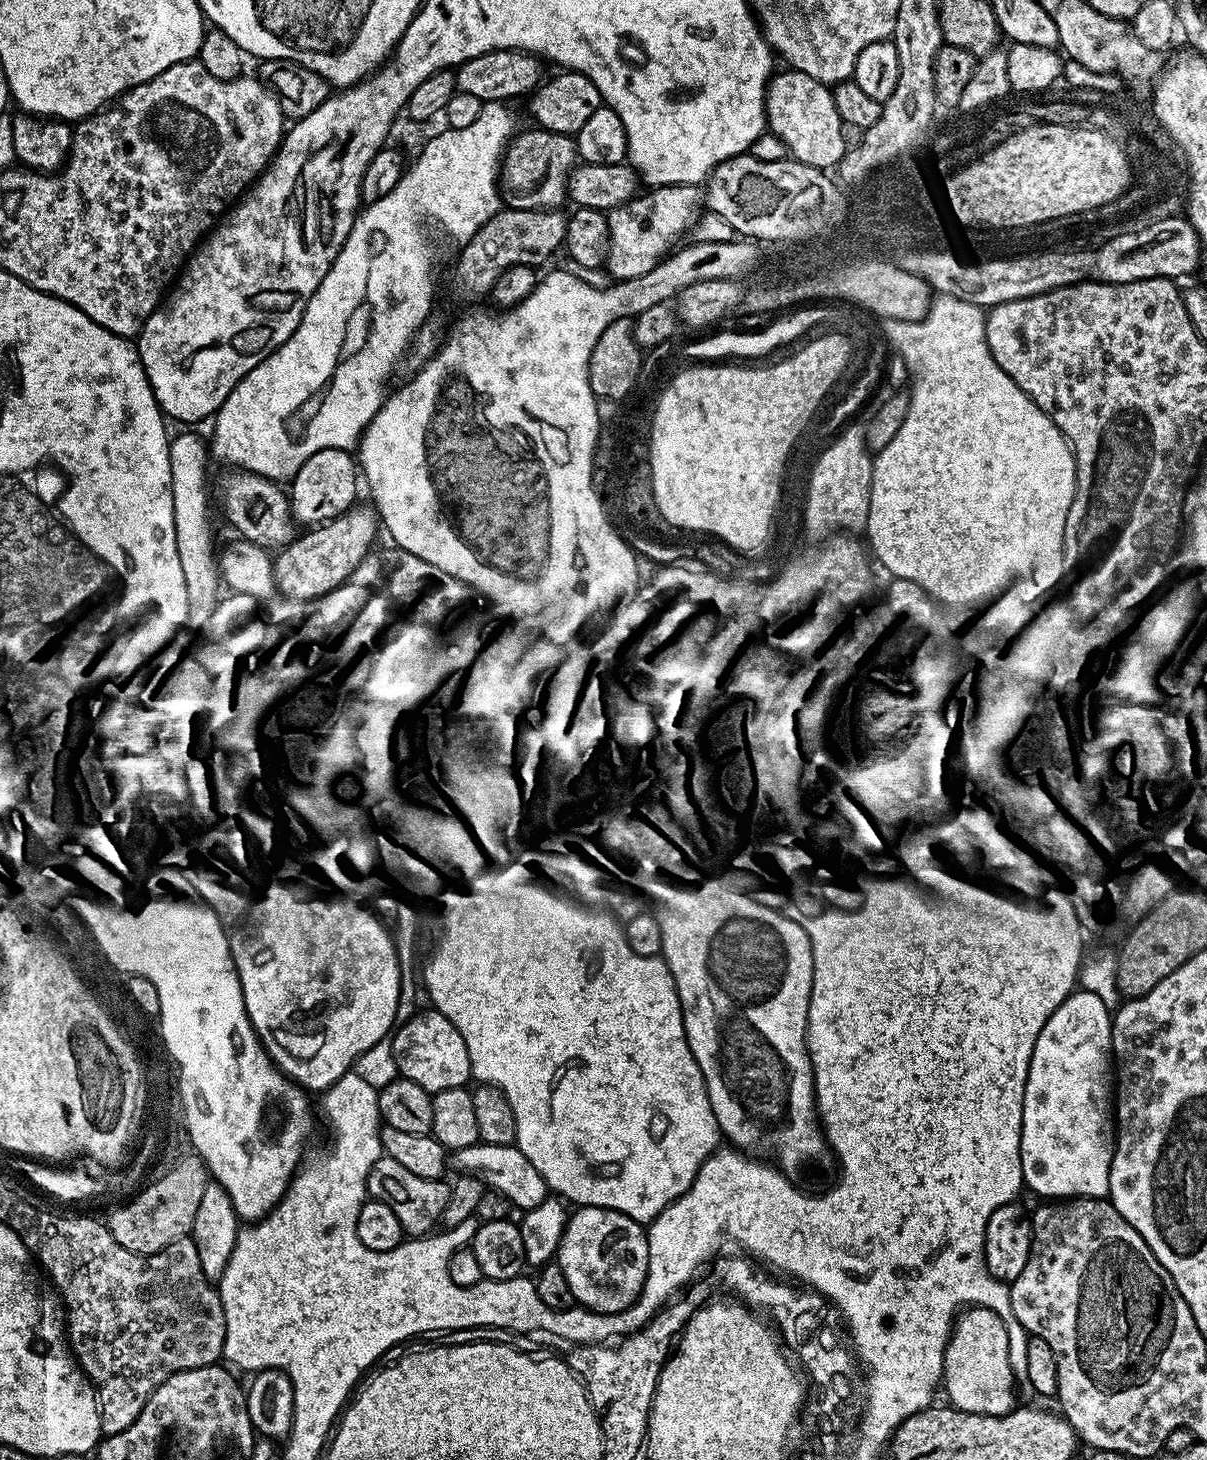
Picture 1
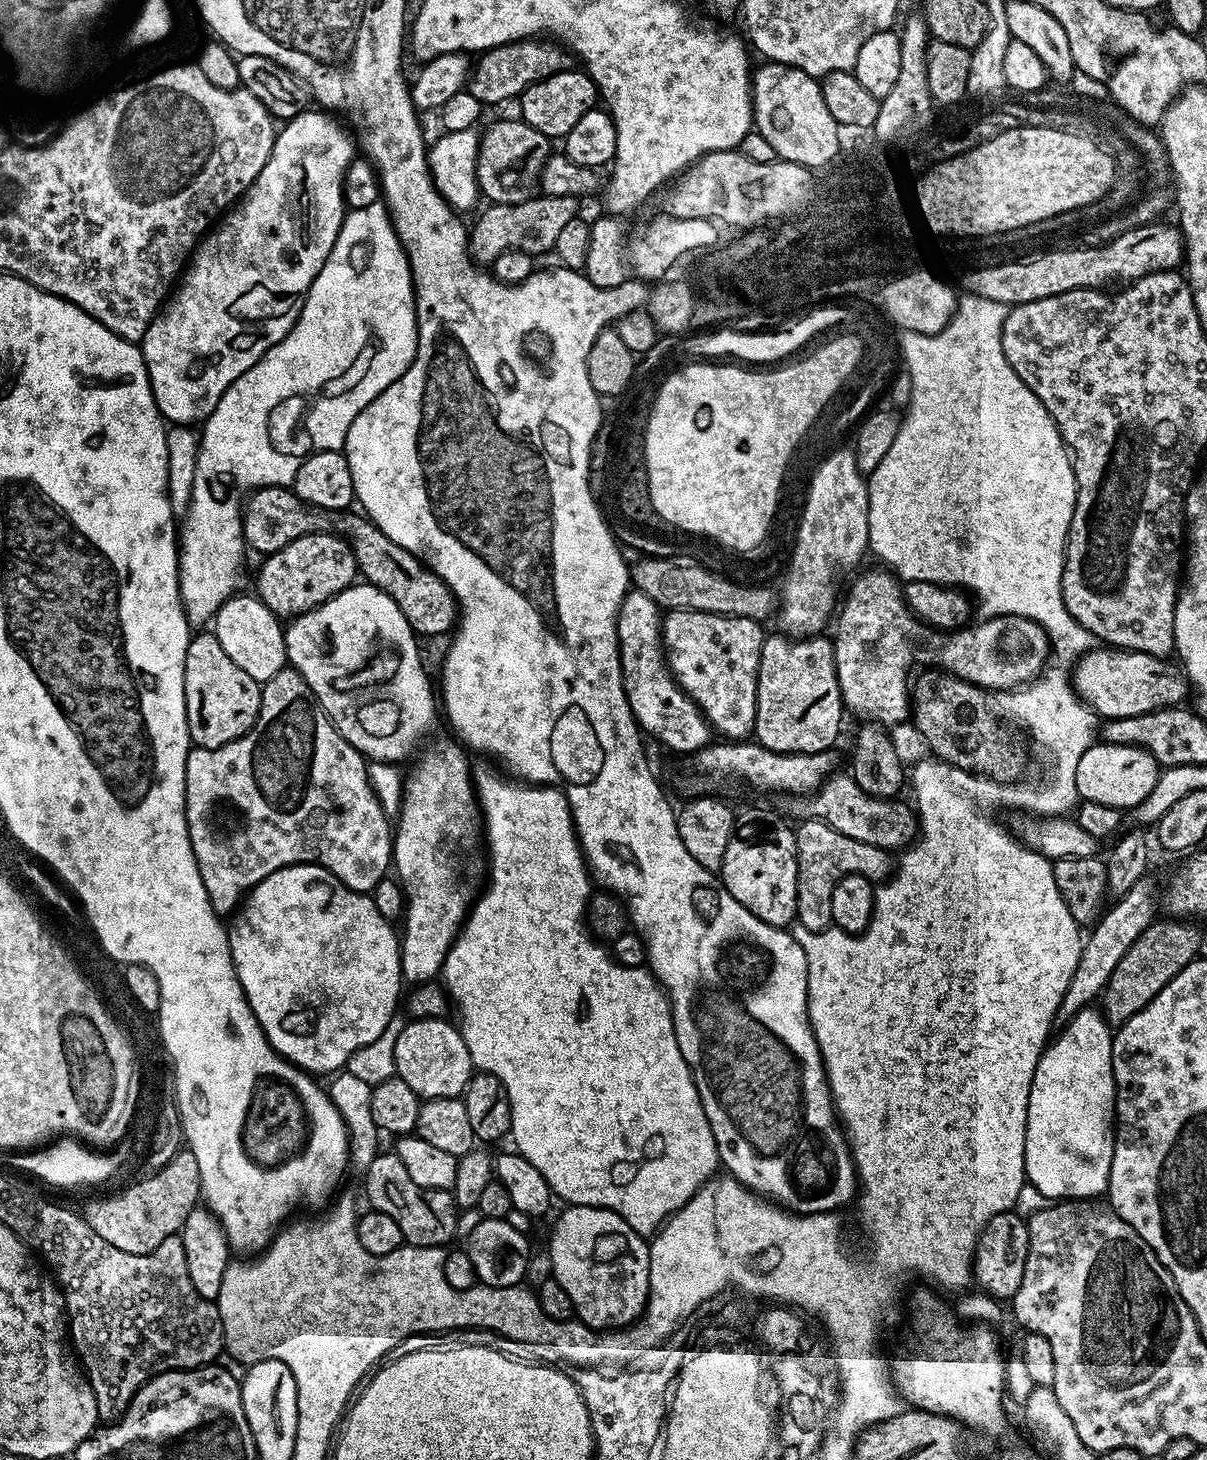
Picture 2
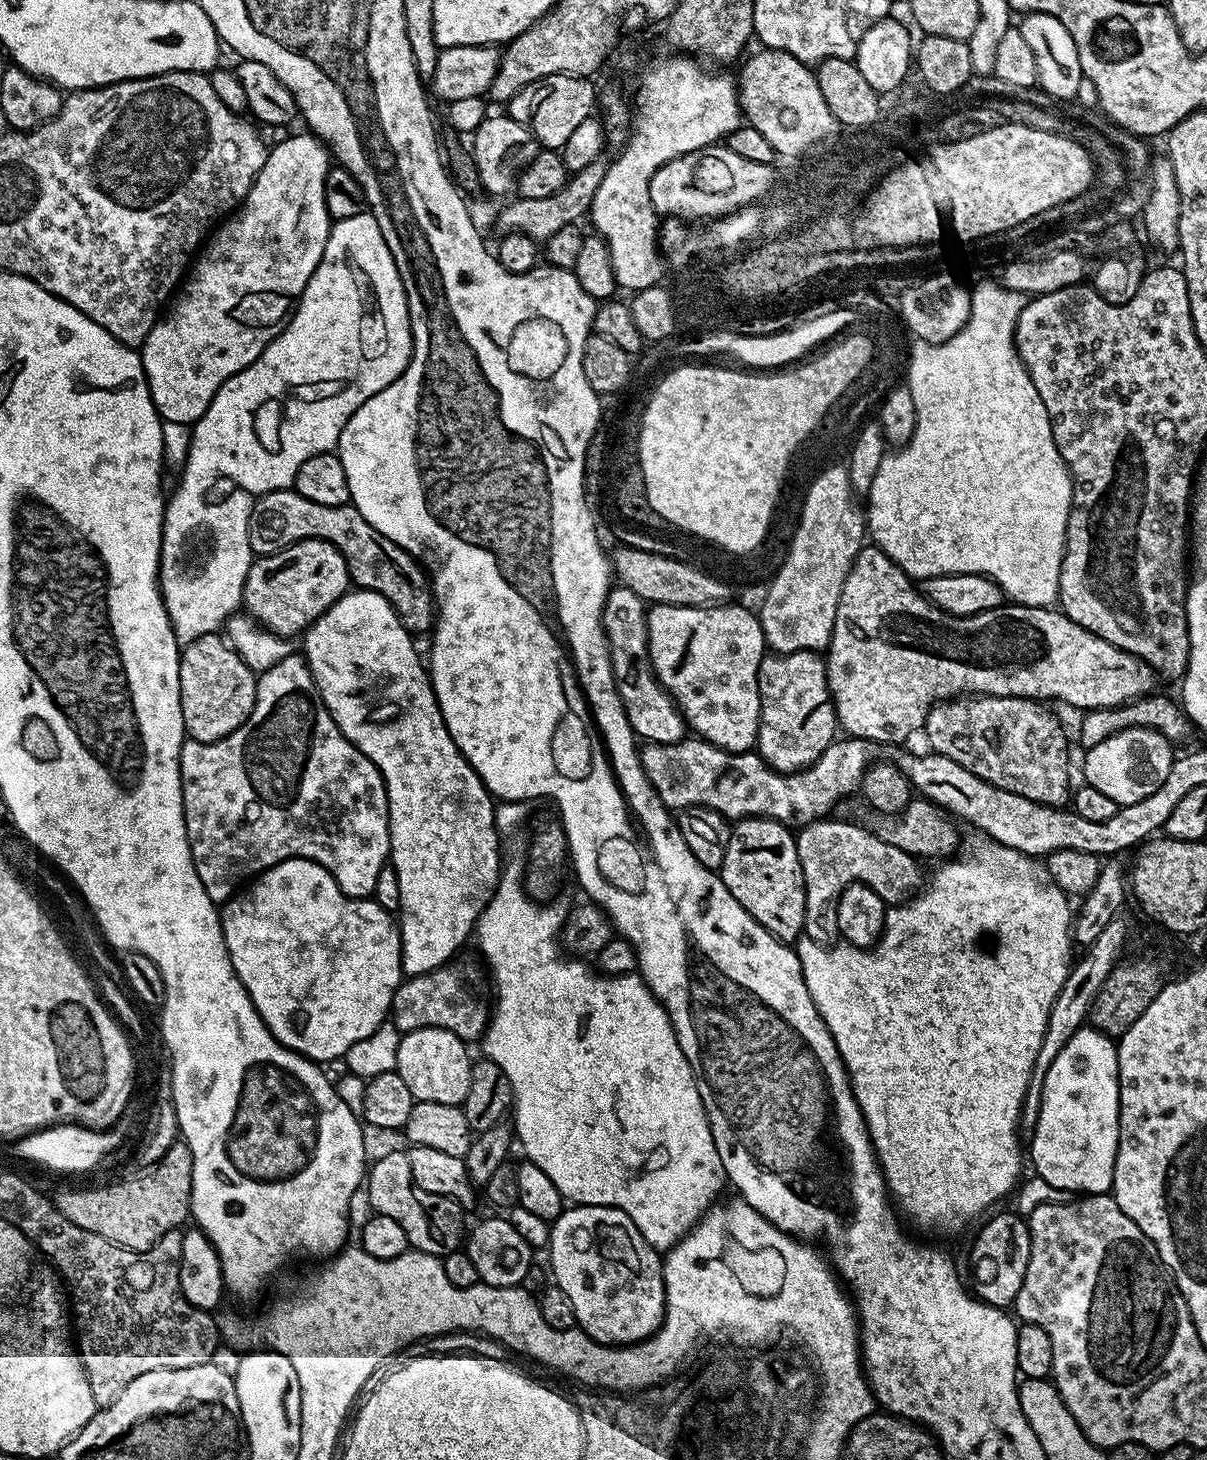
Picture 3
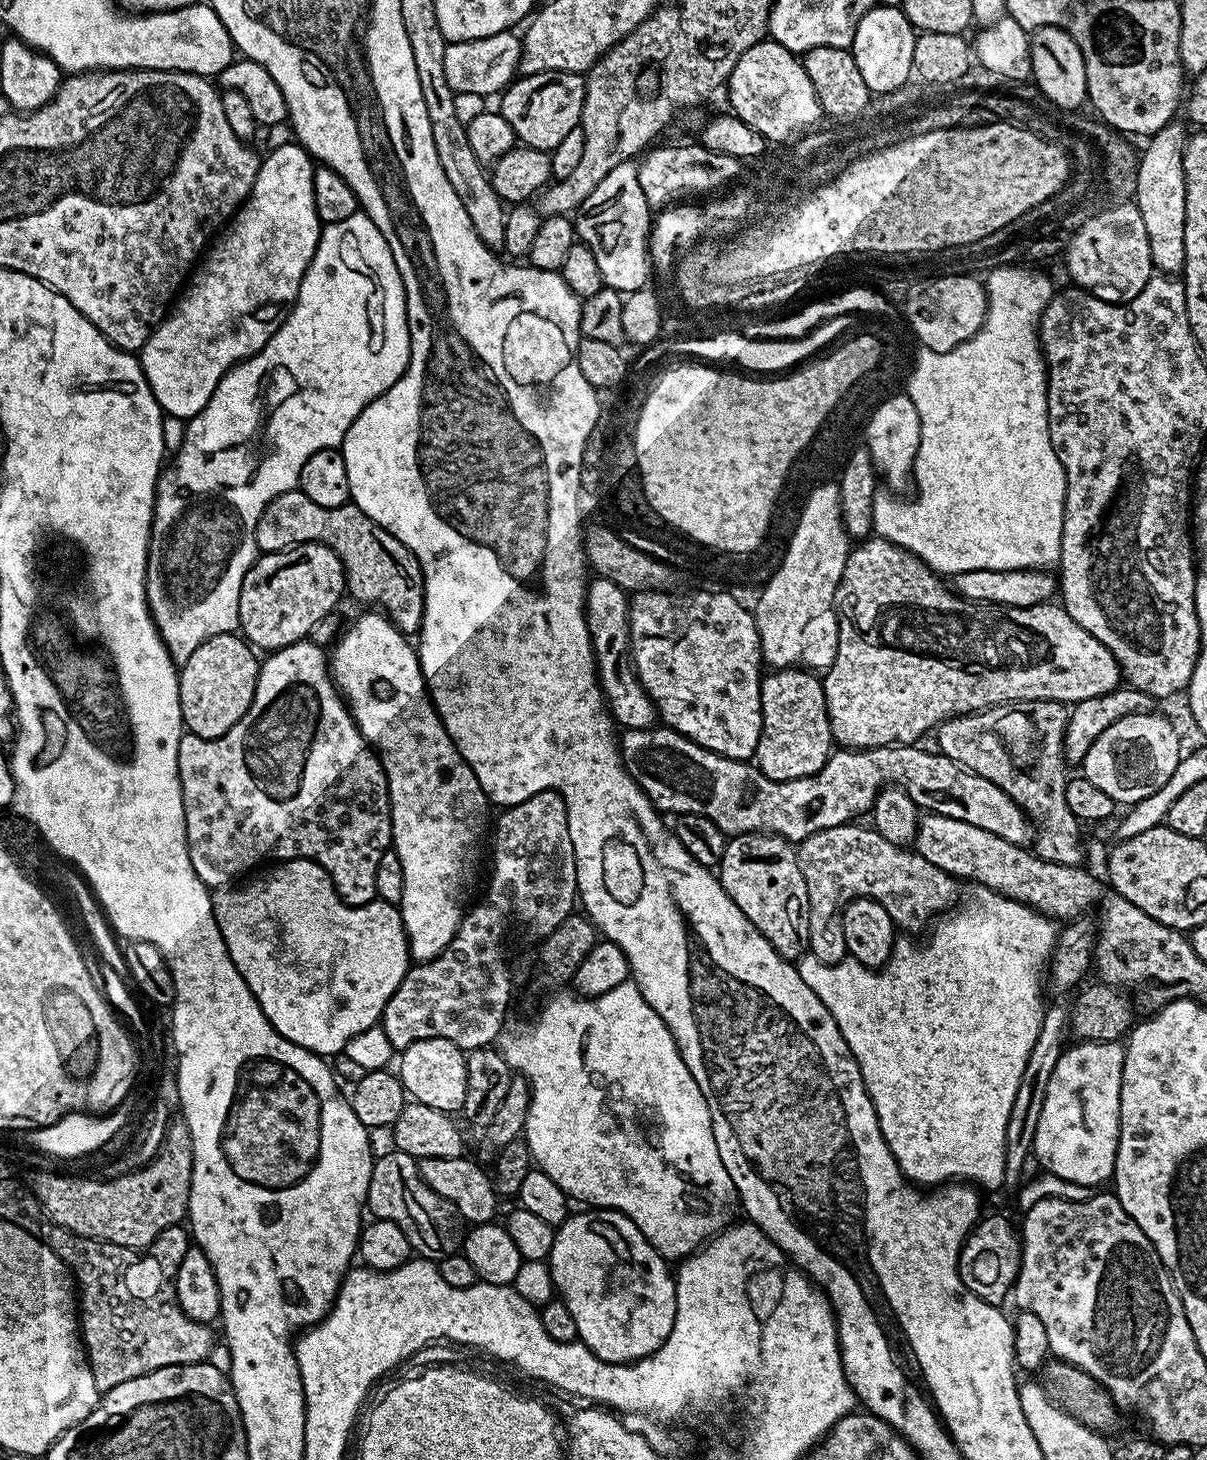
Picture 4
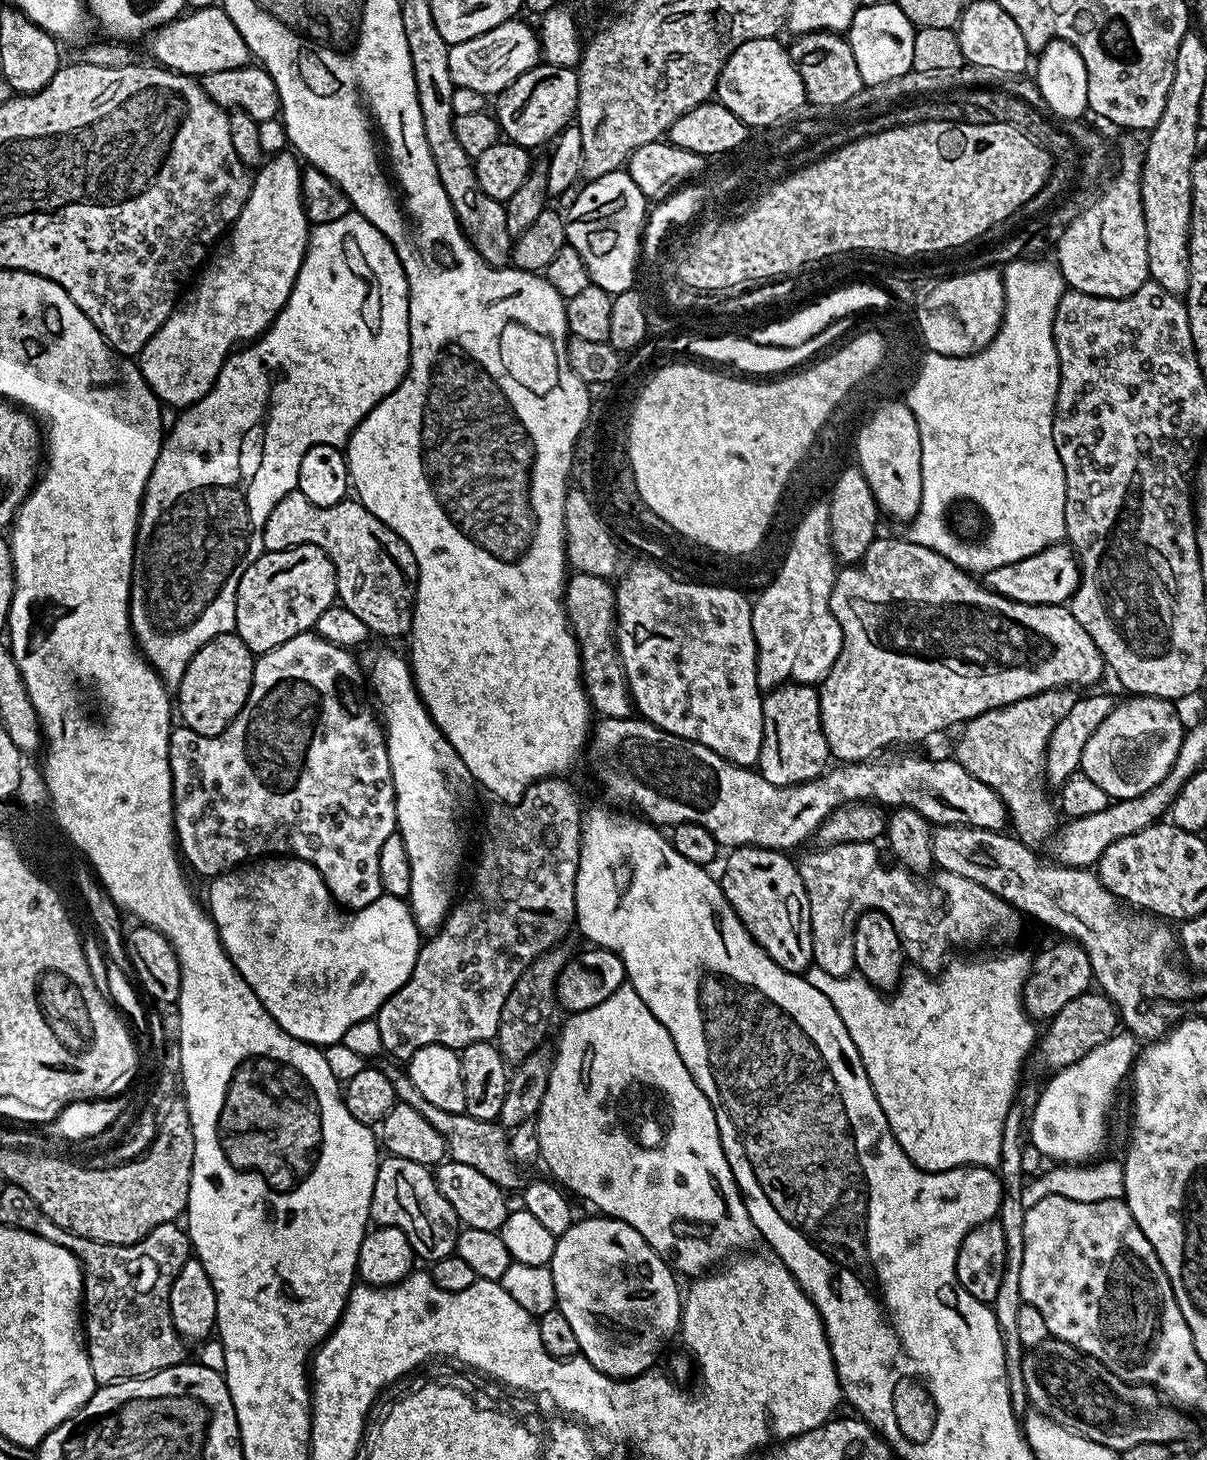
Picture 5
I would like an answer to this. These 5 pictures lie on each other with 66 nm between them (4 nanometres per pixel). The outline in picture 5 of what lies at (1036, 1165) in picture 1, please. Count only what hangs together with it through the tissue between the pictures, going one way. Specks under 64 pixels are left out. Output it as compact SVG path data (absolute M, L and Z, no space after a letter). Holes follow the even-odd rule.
M1131 1031L1123 1032L1111 1036L1102 1046L1094 1046L1086 1058L1078 1058L1078 1062L1049 1075L1052 1077L1048 1085L1039 1089L1028 1134L1031 1147L1049 1156L1052 1162L1087 1165L1101 1155L1099 1152L1108 1136L1108 1111L1112 1108L1116 1087L1129 1079L1138 1055L1137 1037Z

